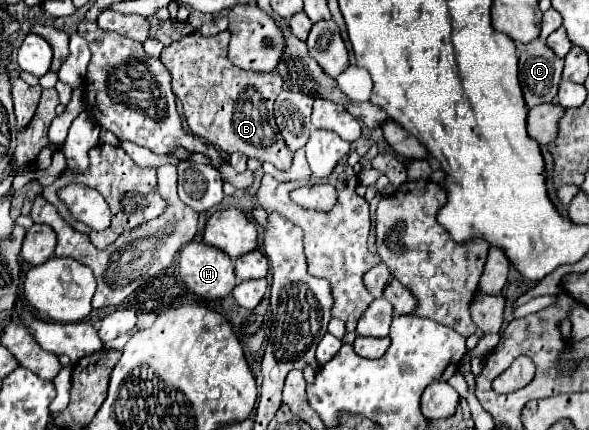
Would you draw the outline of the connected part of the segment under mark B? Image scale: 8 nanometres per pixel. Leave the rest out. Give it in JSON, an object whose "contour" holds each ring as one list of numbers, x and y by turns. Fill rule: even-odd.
{"contour":[[199,30,185,34,171,46,163,48,161,62,171,72,175,96,183,102,185,120,195,136,213,144,221,152,241,152,259,162,271,162,277,170,291,166,293,152,285,146,273,116,273,102,281,92,281,76,277,72,253,72,235,68,227,58,229,32,201,36]]}

